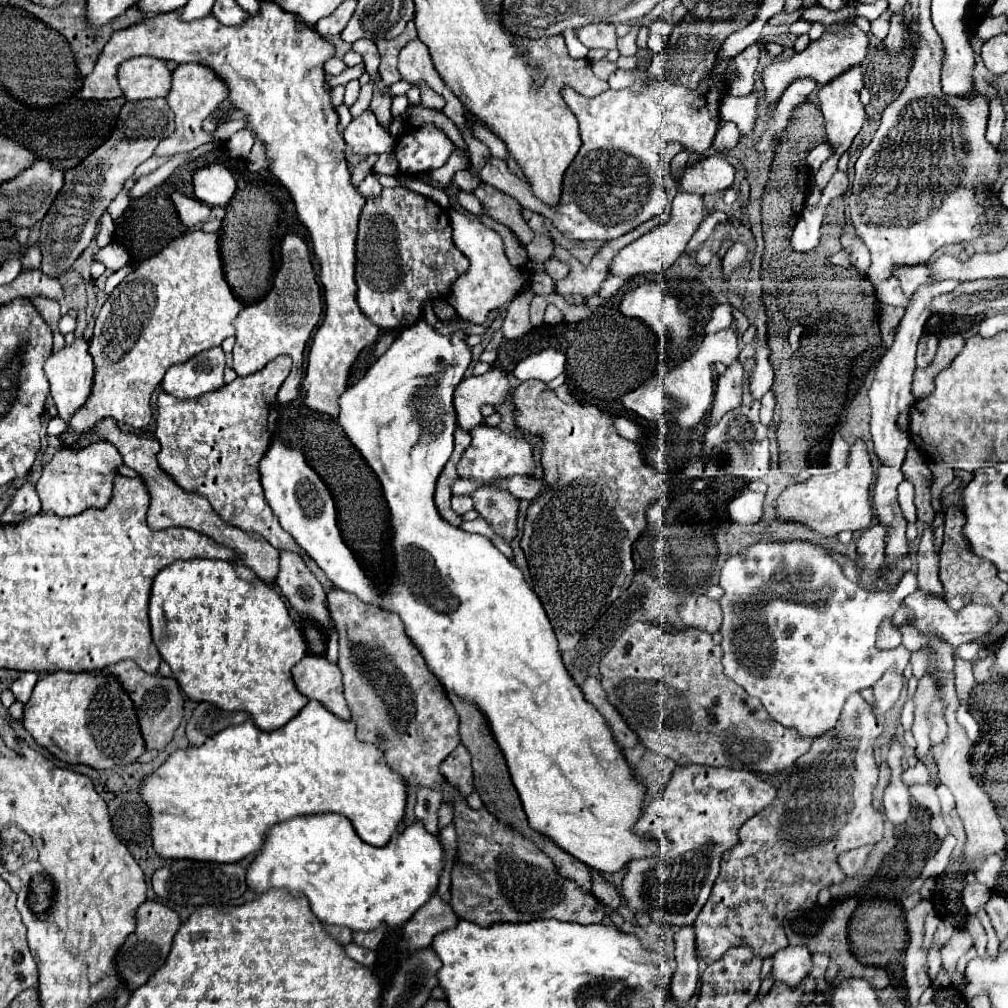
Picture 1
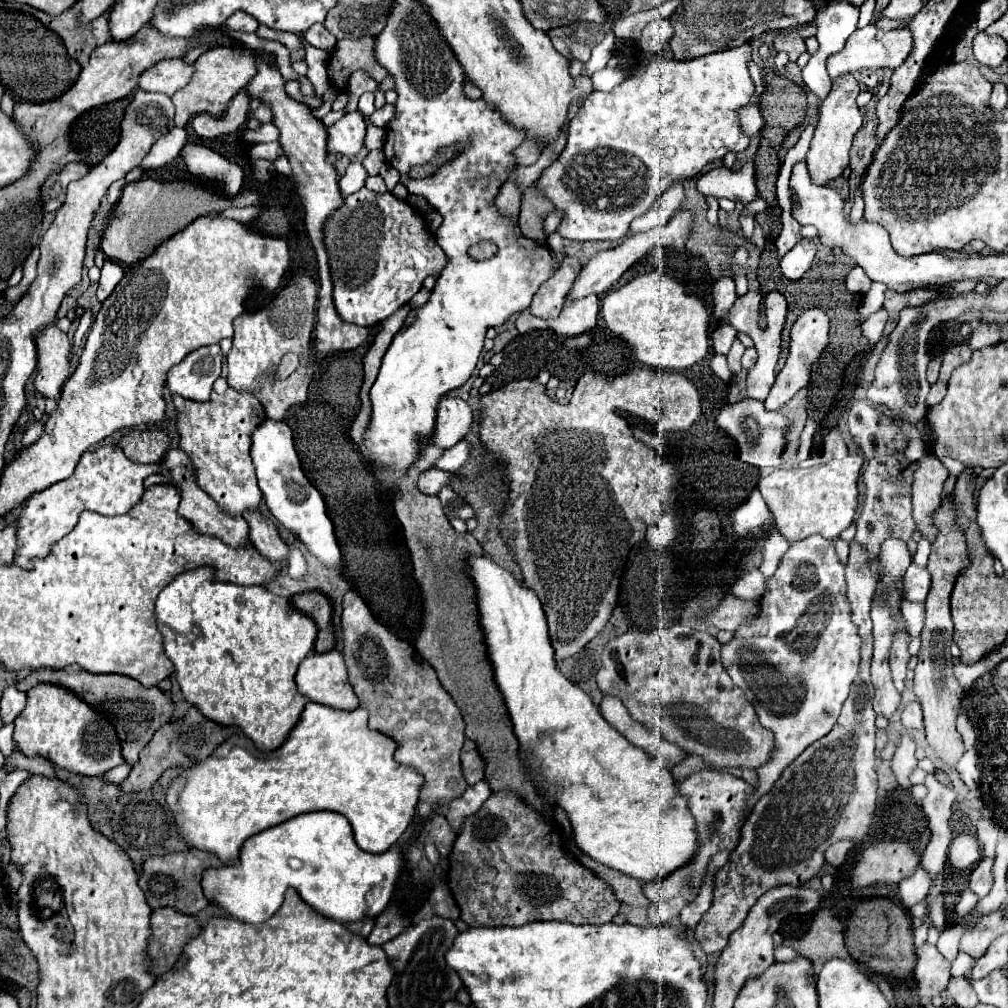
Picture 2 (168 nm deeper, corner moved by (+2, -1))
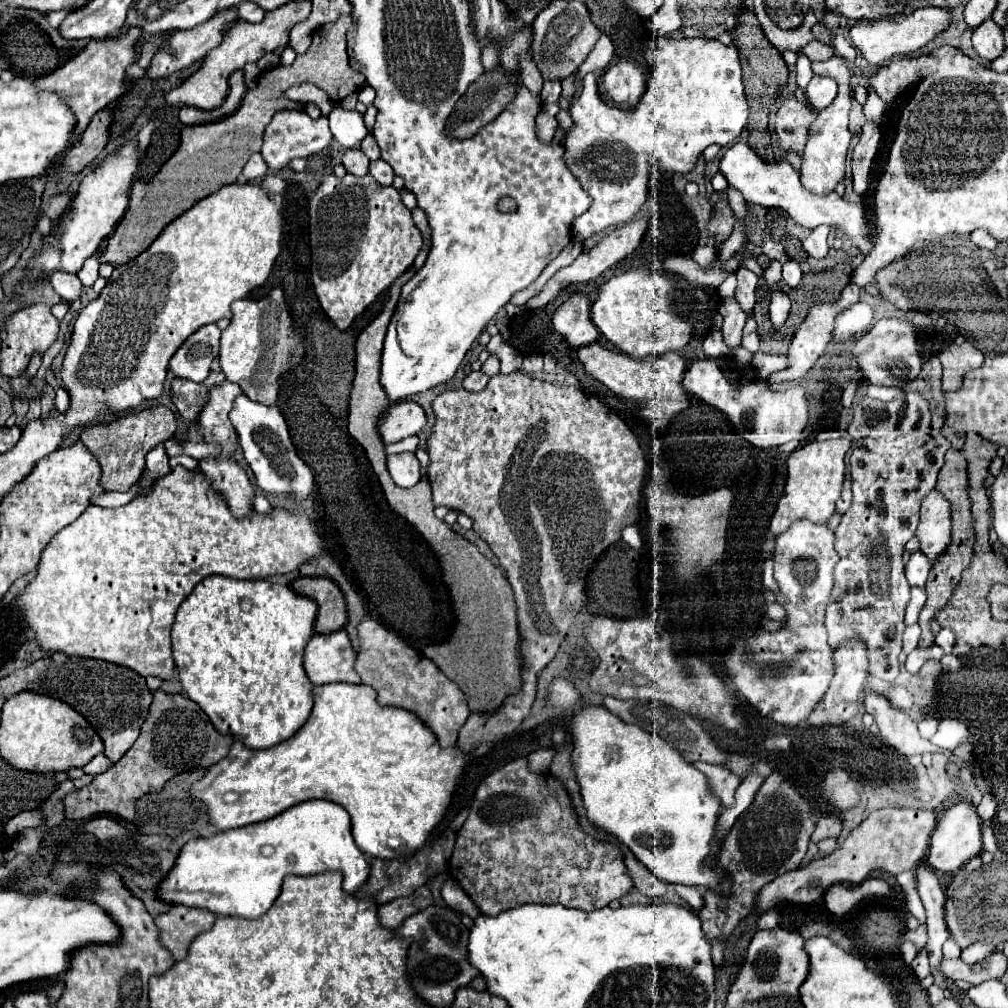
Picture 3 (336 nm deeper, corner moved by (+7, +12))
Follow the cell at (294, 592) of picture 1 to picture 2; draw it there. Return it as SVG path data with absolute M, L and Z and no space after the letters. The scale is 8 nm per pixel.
M258 510L242 516L248 522L248 534L250 534L252 546L256 546L256 550L270 560L288 562L288 546L280 538L274 520L262 516Z

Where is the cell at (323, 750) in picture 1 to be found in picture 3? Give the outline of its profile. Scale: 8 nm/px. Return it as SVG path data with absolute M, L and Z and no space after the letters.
M329 683L313 687L313 699L315 705L309 719L293 737L269 749L247 749L241 739L235 739L223 761L211 765L205 775L191 785L191 795L205 805L207 819L217 831L271 819L301 801L327 799L347 809L355 843L363 853L381 859L413 855L443 819L457 779L465 769L467 755L457 747L439 749L429 727L419 723L409 711L379 705L375 691L367 685Z

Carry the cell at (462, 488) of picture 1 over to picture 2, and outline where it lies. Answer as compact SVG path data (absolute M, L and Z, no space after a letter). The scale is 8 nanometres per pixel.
M428 468L418 478L418 490L424 494L438 494L442 486L450 486L450 480L452 476L448 472L438 468Z

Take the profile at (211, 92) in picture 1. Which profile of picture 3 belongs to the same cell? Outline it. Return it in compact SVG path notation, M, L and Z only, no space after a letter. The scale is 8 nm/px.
M297 1L297 3L287 3L275 11L265 13L265 19L261 23L239 21L235 27L231 27L223 35L223 41L215 49L211 49L211 53L207 53L207 57L203 59L203 65L189 79L185 79L179 87L171 89L165 95L167 103L169 105L193 105L193 107L205 110L219 107L227 99L231 73L243 69L247 63L259 61L269 51L285 47L289 41L291 27L297 25L299 21L307 19L309 13L311 13L311 3L309 1Z

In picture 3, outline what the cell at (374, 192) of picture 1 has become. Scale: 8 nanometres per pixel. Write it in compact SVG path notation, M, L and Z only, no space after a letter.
M377 159L377 161L371 161L369 165L369 175L379 181L381 185L391 185L393 183L393 169L383 161L383 159Z

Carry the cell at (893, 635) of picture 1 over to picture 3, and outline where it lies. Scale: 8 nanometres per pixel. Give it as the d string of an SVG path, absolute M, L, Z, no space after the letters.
M867 691L863 703L865 711L875 717L875 723L881 731L881 739L899 755L909 757L925 751L925 739L919 735L917 723L901 719L897 709L891 707L889 699L883 693Z

